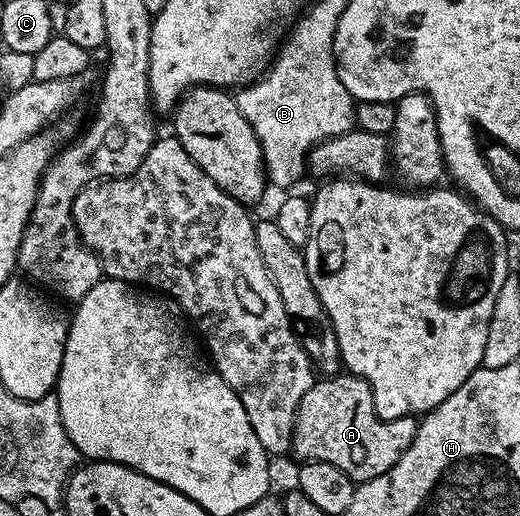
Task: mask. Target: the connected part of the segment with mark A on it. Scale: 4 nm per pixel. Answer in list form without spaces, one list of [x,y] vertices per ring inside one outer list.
[[[347,372],[324,376],[313,381],[298,404],[291,453],[297,454],[301,463],[329,462],[334,468],[342,468],[353,482],[368,482],[374,476],[382,476],[400,456],[399,445],[380,446],[387,430],[390,430],[389,423],[376,414],[372,390],[366,380]]]

